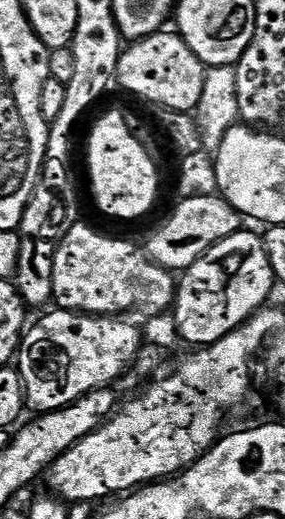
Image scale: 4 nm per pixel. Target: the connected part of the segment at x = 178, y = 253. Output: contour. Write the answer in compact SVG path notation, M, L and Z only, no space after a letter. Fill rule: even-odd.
M183 197L177 202L174 214L155 231L150 242L144 245L150 260L171 271L185 271L196 259L209 251L213 245L228 239L228 235L243 228L244 218L228 204L225 197Z

